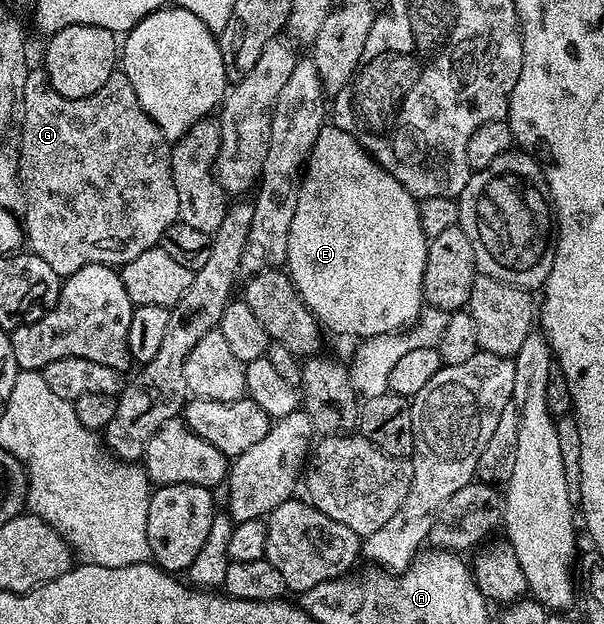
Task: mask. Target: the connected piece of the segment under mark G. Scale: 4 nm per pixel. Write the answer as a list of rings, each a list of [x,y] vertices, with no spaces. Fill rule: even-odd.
[[[43,68],[30,69],[27,76],[27,84],[23,88],[25,97],[25,119],[21,125],[21,155],[19,156],[19,168],[17,173],[21,176],[21,187],[25,193],[25,209],[23,211],[23,234],[27,239],[27,246],[32,253],[37,254],[43,260],[47,260],[51,272],[68,276],[79,272],[87,264],[103,264],[120,268],[125,263],[135,260],[139,252],[147,252],[152,246],[158,245],[161,237],[167,232],[172,222],[178,221],[179,192],[175,192],[175,180],[171,172],[171,142],[163,136],[161,129],[143,112],[143,104],[139,104],[139,96],[135,96],[135,88],[131,88],[131,80],[120,72],[114,72],[95,92],[86,98],[68,98],[59,96],[49,86],[49,77]]]

